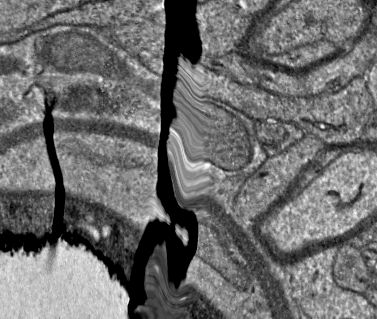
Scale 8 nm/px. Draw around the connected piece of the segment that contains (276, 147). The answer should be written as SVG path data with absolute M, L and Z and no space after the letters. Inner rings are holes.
M279 120L255 121L255 133L268 156L279 154L306 135L296 124Z

